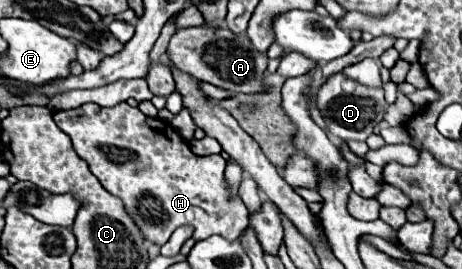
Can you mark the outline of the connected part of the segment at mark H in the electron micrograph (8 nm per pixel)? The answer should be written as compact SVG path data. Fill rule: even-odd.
M88 103L78 109L56 111L54 123L72 139L74 151L78 153L80 159L88 163L90 171L96 175L102 187L124 201L128 215L136 221L136 225L140 227L140 231L148 241L164 245L170 239L172 231L178 229L180 225L192 225L196 241L208 239L210 235L222 235L224 239L234 241L248 227L246 205L240 201L240 197L228 191L224 179L226 161L220 155L208 155L208 157L194 155L190 151L190 145L170 125L146 117L138 107L120 103L112 109L102 109L96 105L92 107L92 103Z

